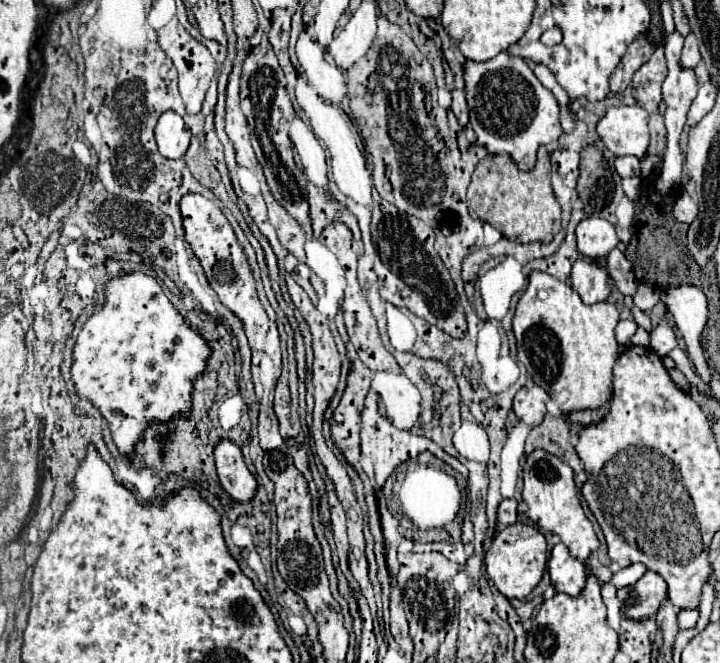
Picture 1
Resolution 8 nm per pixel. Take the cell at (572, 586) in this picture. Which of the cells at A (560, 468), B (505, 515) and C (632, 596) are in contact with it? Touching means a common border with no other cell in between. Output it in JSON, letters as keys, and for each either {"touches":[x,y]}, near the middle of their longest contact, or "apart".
{"A":{"touches":[570,553]},"B":"apart","C":"apart"}

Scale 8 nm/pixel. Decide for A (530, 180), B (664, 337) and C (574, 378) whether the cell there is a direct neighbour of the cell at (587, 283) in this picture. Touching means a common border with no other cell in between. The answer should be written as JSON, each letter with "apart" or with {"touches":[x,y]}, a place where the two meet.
{"A":"apart","B":"apart","C":{"touches":[581,298]}}

